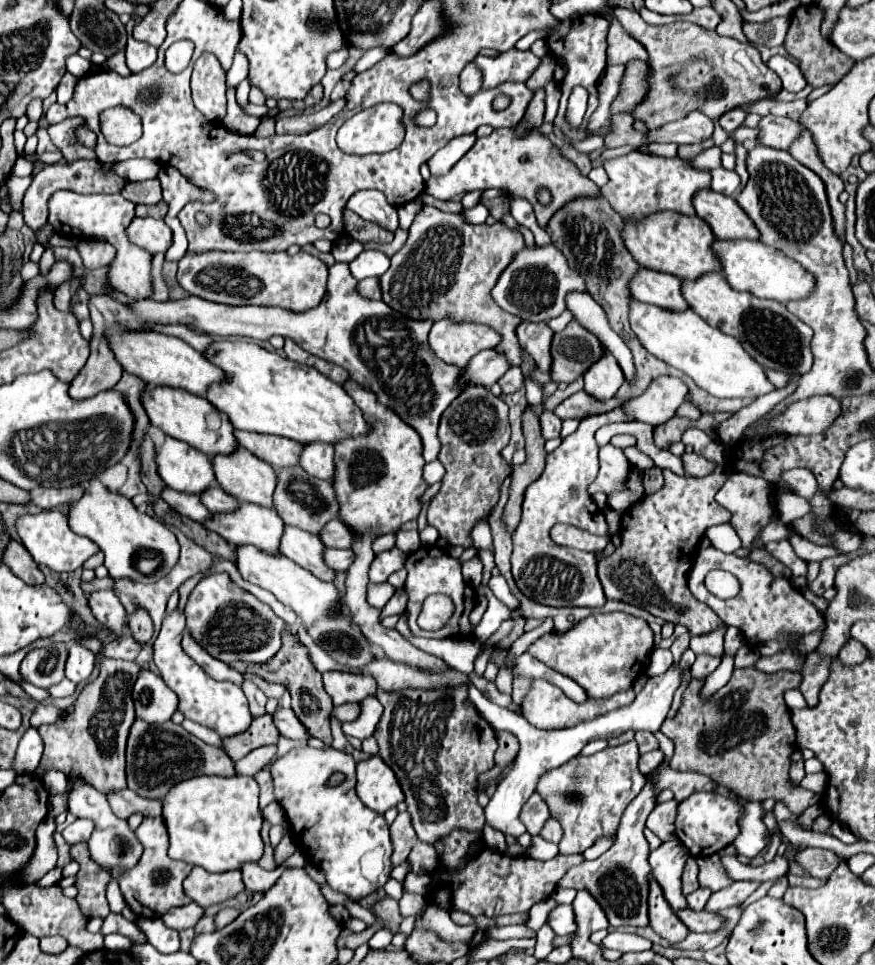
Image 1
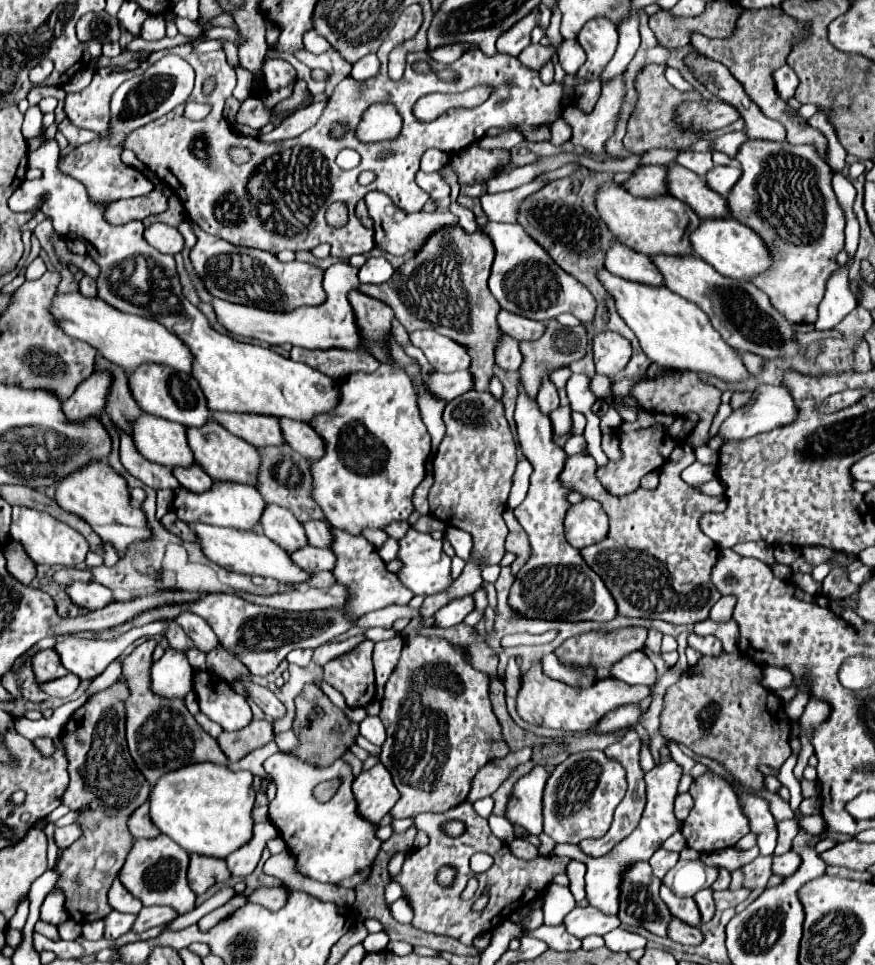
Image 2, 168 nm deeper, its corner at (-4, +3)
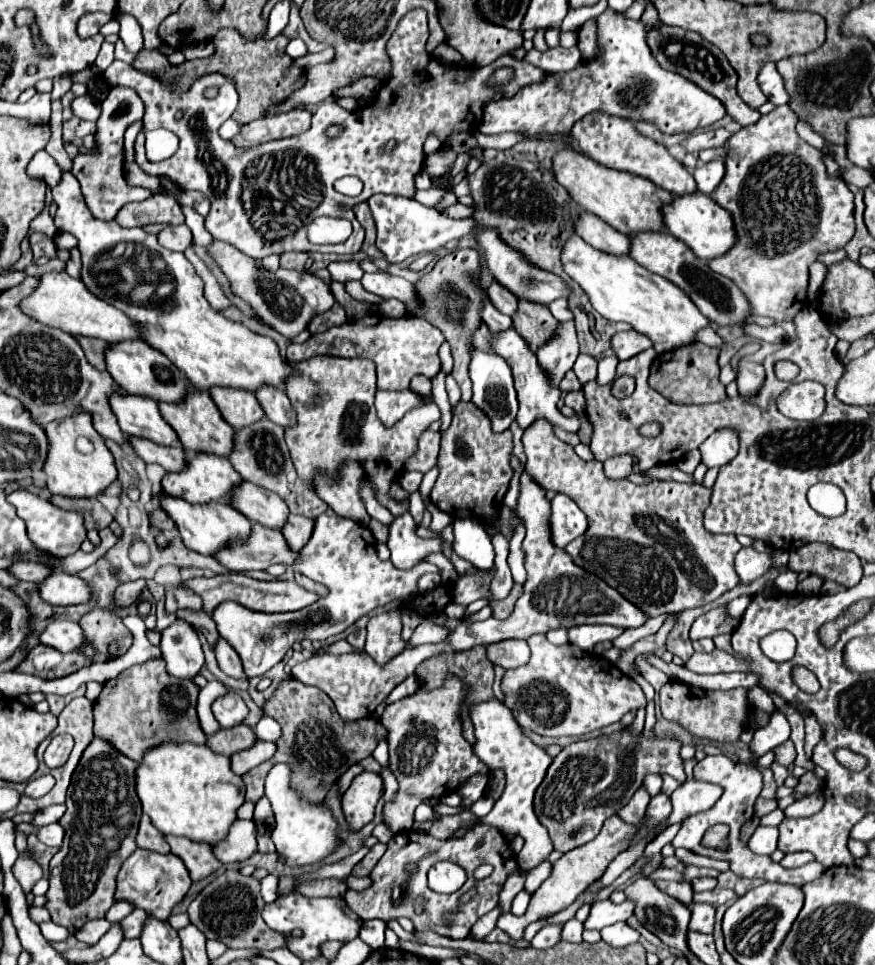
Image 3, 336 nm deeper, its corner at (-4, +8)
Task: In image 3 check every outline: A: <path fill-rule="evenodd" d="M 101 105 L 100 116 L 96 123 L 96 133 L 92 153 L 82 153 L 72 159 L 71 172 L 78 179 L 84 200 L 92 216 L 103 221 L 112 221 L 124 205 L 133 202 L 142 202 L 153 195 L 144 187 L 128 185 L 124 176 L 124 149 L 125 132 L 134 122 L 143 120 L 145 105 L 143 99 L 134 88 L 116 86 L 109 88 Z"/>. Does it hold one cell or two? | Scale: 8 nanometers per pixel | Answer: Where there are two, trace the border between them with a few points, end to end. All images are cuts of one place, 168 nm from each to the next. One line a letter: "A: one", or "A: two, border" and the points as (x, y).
A: one

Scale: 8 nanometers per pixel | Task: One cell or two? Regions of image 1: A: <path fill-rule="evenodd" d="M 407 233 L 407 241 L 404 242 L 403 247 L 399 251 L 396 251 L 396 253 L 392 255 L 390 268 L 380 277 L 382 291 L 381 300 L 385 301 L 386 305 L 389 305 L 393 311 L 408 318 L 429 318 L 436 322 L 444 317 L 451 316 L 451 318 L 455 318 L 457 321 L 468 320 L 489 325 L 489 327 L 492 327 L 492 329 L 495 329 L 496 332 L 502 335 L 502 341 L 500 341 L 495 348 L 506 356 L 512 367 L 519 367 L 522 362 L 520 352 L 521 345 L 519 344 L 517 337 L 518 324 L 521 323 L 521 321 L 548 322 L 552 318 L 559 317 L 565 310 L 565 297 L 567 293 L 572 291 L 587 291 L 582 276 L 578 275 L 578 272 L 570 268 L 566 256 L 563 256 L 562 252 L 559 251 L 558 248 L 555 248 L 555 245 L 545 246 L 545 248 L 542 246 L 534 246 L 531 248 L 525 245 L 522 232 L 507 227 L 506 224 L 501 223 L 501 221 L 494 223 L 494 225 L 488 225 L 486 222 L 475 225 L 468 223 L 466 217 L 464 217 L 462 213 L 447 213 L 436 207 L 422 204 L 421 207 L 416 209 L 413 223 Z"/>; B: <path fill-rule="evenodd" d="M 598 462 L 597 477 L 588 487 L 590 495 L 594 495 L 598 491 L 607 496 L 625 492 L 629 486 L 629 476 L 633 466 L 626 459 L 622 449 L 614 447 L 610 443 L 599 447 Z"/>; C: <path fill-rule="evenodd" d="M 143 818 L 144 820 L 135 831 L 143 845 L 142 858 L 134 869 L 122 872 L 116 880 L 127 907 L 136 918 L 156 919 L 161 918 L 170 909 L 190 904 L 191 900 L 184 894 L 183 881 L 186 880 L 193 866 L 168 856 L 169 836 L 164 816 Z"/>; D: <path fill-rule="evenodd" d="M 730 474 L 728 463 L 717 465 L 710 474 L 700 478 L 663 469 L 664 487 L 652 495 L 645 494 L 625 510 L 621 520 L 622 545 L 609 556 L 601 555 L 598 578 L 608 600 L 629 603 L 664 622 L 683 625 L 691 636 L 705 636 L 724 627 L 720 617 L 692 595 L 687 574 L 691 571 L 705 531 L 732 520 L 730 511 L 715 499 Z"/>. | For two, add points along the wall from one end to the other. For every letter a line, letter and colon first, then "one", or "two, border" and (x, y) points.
A: two, border (526, 245), (505, 267), (497, 283), (490, 291), (491, 296), (496, 302), (521, 320)
B: one
C: one
D: one

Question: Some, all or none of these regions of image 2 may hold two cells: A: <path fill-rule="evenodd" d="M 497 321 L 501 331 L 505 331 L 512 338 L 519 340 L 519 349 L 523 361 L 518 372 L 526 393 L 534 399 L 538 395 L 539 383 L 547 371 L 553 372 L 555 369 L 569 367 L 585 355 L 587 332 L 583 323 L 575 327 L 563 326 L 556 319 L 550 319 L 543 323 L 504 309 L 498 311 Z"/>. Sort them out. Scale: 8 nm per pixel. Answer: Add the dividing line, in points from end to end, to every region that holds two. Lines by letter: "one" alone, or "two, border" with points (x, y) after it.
A: two, border (544, 323), (544, 328), (539, 337), (519, 342)

